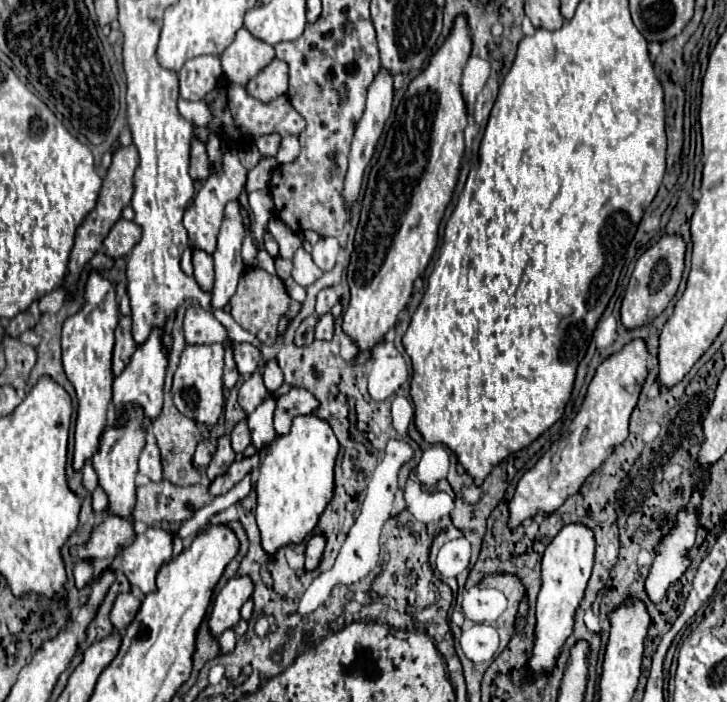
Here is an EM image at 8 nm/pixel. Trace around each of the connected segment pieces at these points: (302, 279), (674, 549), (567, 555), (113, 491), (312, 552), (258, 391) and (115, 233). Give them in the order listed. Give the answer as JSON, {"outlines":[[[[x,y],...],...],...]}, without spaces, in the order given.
{"outlines":[[[[302,247],[296,251],[296,255],[294,255],[292,261],[294,261],[292,279],[294,279],[298,285],[308,287],[308,285],[312,285],[316,279],[322,277],[322,271],[314,265],[312,257],[310,257]]],[[[694,487],[692,491],[692,497],[690,497],[690,503],[686,507],[682,507],[678,511],[678,521],[676,525],[668,531],[668,535],[664,535],[660,539],[660,543],[656,545],[656,557],[654,557],[654,563],[650,567],[650,573],[644,581],[644,591],[646,591],[646,599],[654,605],[660,605],[664,599],[666,599],[666,593],[670,589],[670,585],[674,585],[684,573],[686,569],[690,567],[690,549],[694,547],[694,541],[696,541],[696,531],[700,527],[700,511],[702,511],[702,491],[700,487]]],[[[570,523],[566,525],[546,547],[542,557],[542,589],[536,601],[536,639],[534,639],[534,655],[528,661],[532,671],[548,671],[554,667],[556,657],[560,655],[560,647],[568,639],[574,627],[574,613],[584,595],[586,583],[594,565],[594,547],[596,539],[588,525]]],[[[136,415],[136,423],[132,423],[132,427],[120,427],[120,431],[116,431],[116,427],[106,425],[104,435],[100,437],[100,447],[96,449],[96,455],[92,457],[100,485],[104,487],[104,491],[108,495],[110,513],[114,513],[114,515],[130,517],[130,511],[134,507],[134,501],[136,501],[134,477],[138,473],[140,451],[144,449],[144,443],[146,443],[146,429],[148,427],[144,427],[144,415]]],[[[314,535],[306,545],[306,569],[314,569],[318,565],[318,561],[322,559],[322,551],[324,551],[324,537]]],[[[254,371],[250,377],[246,377],[242,387],[238,389],[238,403],[246,413],[252,413],[266,397],[268,397],[268,391],[264,387],[260,371]]],[[[118,219],[118,221],[112,225],[112,229],[110,229],[110,233],[106,235],[106,239],[104,239],[106,255],[108,255],[108,257],[114,257],[114,259],[128,255],[128,253],[132,251],[132,247],[138,243],[140,233],[142,233],[142,229],[140,229],[140,225],[136,225],[134,221]]]]}

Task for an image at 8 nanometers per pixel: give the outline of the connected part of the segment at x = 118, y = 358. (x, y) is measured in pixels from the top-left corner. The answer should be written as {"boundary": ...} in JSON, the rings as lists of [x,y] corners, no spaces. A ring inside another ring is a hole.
{"boundary":[[[120,317],[120,323],[116,327],[116,345],[114,345],[114,361],[112,361],[114,375],[118,375],[128,365],[134,351],[136,351],[136,343],[132,337],[132,319]]]}

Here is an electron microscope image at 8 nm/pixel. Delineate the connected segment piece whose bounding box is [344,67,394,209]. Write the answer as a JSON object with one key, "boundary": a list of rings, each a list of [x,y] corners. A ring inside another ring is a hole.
{"boundary":[[[380,69],[376,73],[376,79],[372,81],[372,85],[368,87],[368,97],[366,97],[366,109],[364,109],[364,115],[356,127],[356,133],[354,133],[354,141],[352,141],[352,149],[350,149],[350,165],[348,165],[348,175],[346,175],[346,181],[344,181],[344,197],[346,197],[346,205],[348,209],[354,205],[356,197],[358,197],[358,191],[360,191],[360,183],[362,183],[362,173],[374,153],[374,147],[382,135],[382,129],[384,129],[384,123],[392,111],[392,97],[394,97],[394,87],[392,87],[392,73],[388,69]]]}

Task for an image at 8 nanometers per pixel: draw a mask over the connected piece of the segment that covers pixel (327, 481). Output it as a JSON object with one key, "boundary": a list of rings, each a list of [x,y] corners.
{"boundary":[[[316,415],[296,417],[288,435],[278,435],[266,457],[258,467],[258,529],[262,547],[268,557],[276,557],[286,545],[302,543],[318,525],[320,515],[334,495],[334,461],[338,455],[338,441],[330,425]]]}

